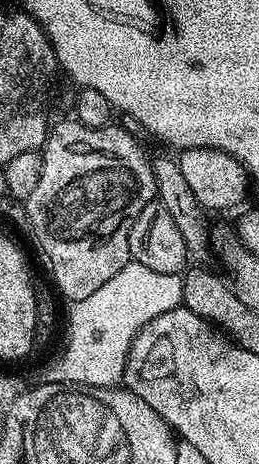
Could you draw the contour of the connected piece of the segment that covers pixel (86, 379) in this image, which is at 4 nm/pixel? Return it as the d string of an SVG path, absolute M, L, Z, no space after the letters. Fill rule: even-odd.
M130 259L113 278L82 301L68 305L69 325L65 328L65 349L45 372L44 379L57 386L115 388L124 381L125 359L134 338L147 322L182 307L181 276L159 274Z

